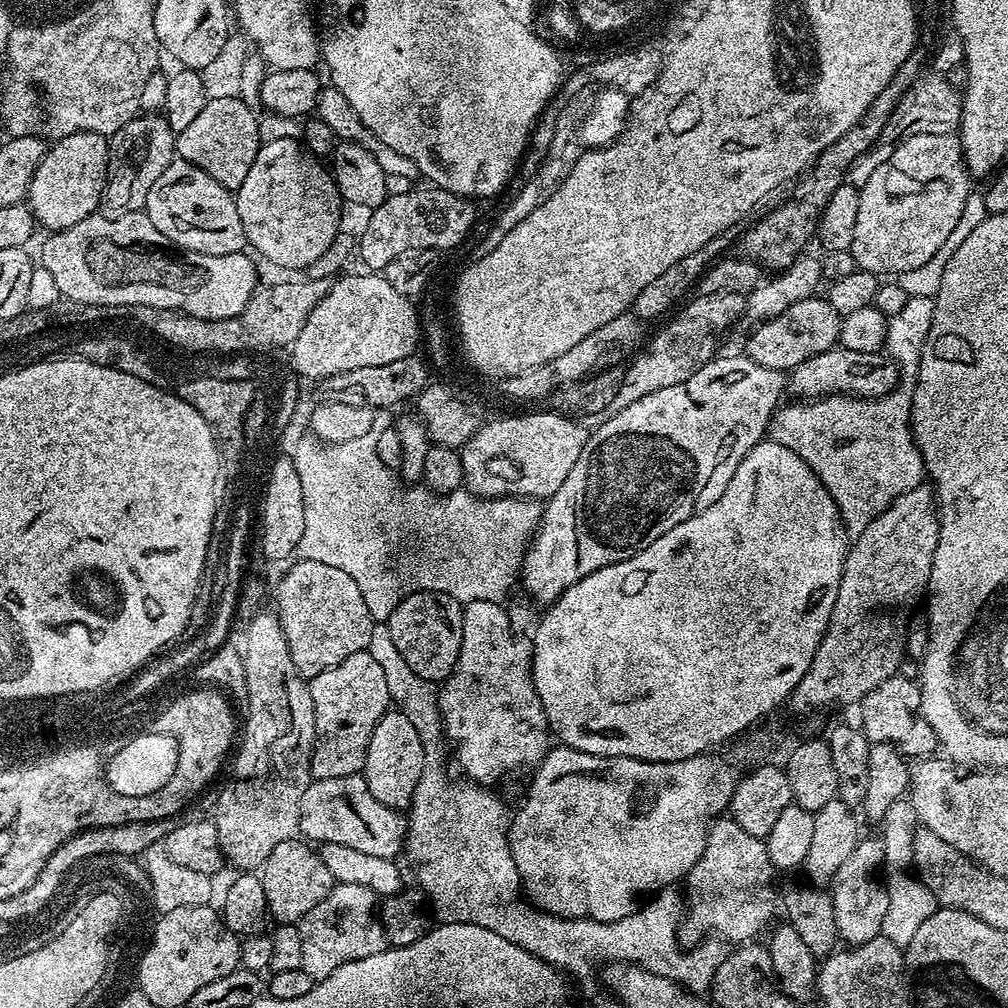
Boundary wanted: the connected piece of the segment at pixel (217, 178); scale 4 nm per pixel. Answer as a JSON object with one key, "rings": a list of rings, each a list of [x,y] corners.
{"rings":[[[240,97],[209,99],[195,122],[190,122],[190,126],[177,135],[176,156],[210,174],[210,178],[223,188],[240,188],[242,182],[246,182],[246,174],[250,174],[250,166],[254,166],[254,158],[262,143],[260,124],[252,112],[253,105]]]}

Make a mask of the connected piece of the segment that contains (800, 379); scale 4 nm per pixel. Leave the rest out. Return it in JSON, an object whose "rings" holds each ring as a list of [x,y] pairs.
{"rings":[[[839,346],[831,348],[830,350],[826,350],[822,354],[818,354],[814,358],[806,358],[806,362],[802,362],[799,364],[797,368],[792,369],[790,373],[790,392],[793,392],[793,397],[799,398],[804,402],[811,402],[814,400],[819,400],[825,396],[859,396],[861,398],[871,398],[874,396],[885,396],[886,394],[890,394],[891,392],[897,391],[898,385],[896,384],[900,380],[900,372],[895,368],[894,365],[891,364],[888,360],[883,360],[883,355],[877,354],[875,352],[871,352],[870,354],[858,354],[854,350],[846,350],[845,348],[841,348]]]}

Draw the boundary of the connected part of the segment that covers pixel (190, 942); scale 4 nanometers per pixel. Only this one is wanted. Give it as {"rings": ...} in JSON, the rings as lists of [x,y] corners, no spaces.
{"rings":[[[208,904],[190,906],[183,911],[174,912],[164,923],[160,924],[160,932],[156,932],[156,944],[152,944],[149,956],[144,960],[143,984],[148,996],[156,1001],[156,1004],[171,1005],[183,1003],[187,1005],[190,998],[194,998],[197,990],[202,986],[214,982],[214,978],[222,978],[240,967],[240,941],[241,937],[231,932],[226,926],[223,915],[216,912]]]}

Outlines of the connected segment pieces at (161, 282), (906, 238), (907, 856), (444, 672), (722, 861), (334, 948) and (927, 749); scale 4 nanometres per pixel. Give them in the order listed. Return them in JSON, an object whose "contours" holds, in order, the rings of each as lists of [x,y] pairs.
{"contours":[[[[141,210],[118,218],[106,218],[93,214],[82,218],[74,226],[47,237],[44,249],[38,256],[39,267],[50,270],[58,285],[61,297],[73,304],[95,304],[97,306],[137,304],[175,309],[185,316],[204,320],[224,320],[243,317],[246,302],[258,287],[256,264],[248,257],[247,251],[234,254],[202,254],[180,248],[150,222],[148,213]]],[[[918,134],[914,138],[906,138],[904,143],[896,147],[894,154],[890,154],[890,158],[886,158],[886,162],[882,162],[874,174],[870,174],[870,182],[860,189],[858,222],[854,225],[854,242],[850,249],[857,269],[888,278],[914,270],[914,266],[922,266],[922,262],[934,258],[942,242],[946,242],[958,223],[962,206],[966,206],[966,198],[974,188],[971,182],[969,170],[964,165],[959,135]]],[[[898,799],[886,810],[885,818],[880,823],[880,839],[883,842],[883,862],[881,864],[881,879],[887,892],[886,915],[882,920],[881,937],[895,944],[900,944],[896,936],[888,936],[888,916],[922,916],[918,926],[922,926],[937,910],[936,899],[930,890],[910,871],[913,852],[912,836],[918,827],[917,811],[914,810],[911,799]]],[[[411,592],[386,621],[388,636],[413,676],[429,682],[442,682],[454,670],[462,650],[462,614],[459,600],[441,592]]],[[[730,818],[713,820],[702,856],[686,877],[686,915],[678,925],[681,945],[698,944],[711,936],[725,942],[748,942],[763,933],[769,927],[768,919],[778,912],[778,888],[776,892],[772,876],[774,869],[761,837],[746,834]]],[[[333,883],[330,894],[298,921],[298,927],[302,934],[300,968],[306,970],[314,982],[334,974],[334,970],[346,962],[370,958],[370,954],[378,954],[386,947],[378,915],[378,897],[366,890],[366,886]]],[[[899,674],[886,678],[882,686],[870,690],[858,705],[860,721],[858,727],[869,744],[888,743],[905,758],[928,758],[937,751],[934,730],[920,713],[920,686],[913,677]]]]}

